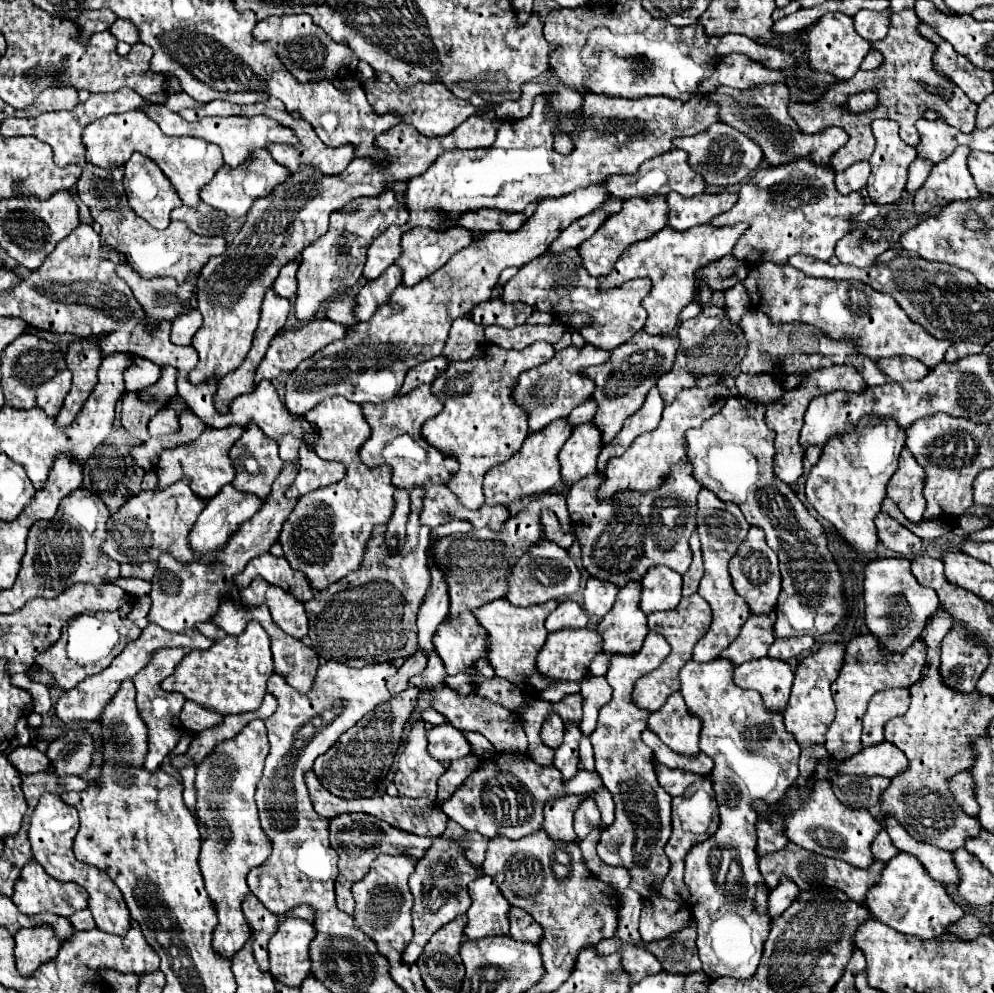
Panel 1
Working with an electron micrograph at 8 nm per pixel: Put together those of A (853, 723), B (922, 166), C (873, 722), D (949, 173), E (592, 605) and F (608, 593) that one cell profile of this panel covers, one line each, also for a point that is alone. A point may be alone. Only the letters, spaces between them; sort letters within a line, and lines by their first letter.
A
B
C
D
E F

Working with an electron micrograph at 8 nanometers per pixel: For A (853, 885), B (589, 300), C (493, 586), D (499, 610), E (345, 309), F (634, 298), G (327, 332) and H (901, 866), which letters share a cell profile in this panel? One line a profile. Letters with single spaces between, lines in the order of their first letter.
A
B F
C
D
E
G
H

